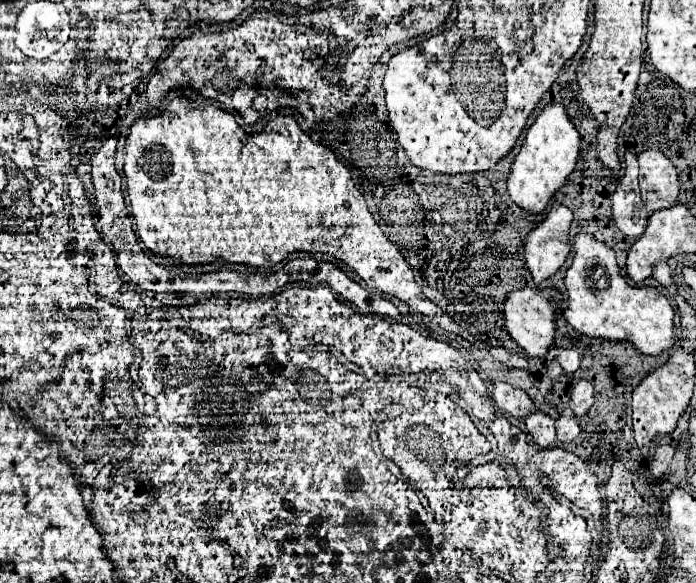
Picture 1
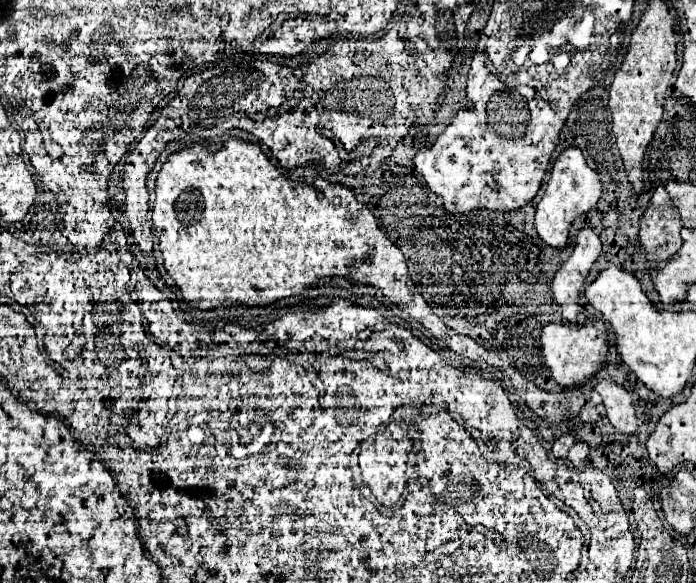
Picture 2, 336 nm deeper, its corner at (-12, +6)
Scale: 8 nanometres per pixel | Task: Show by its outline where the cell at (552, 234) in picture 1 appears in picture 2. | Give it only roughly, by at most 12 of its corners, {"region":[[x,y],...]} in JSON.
{"region":[[580,228],[572,254],[554,274],[552,292],[565,321],[577,323],[580,288],[602,242]]}

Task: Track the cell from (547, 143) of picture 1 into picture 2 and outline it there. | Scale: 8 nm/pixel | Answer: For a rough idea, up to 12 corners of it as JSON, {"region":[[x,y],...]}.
{"region":[[582,150],[554,162],[534,226],[564,248],[576,216],[596,208],[600,178]]}

